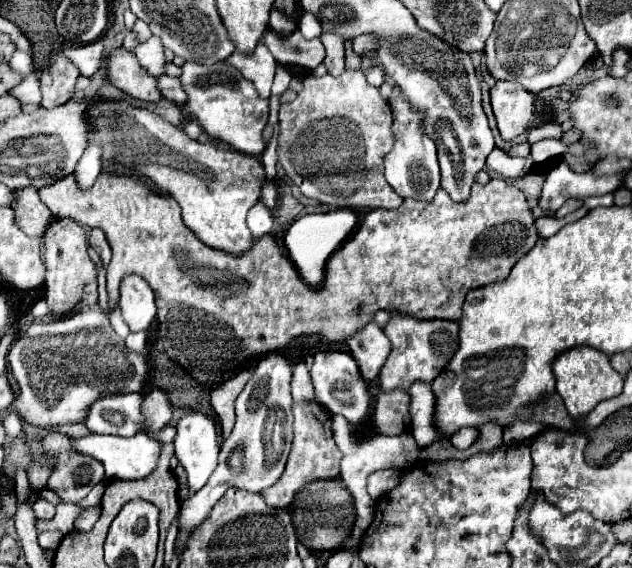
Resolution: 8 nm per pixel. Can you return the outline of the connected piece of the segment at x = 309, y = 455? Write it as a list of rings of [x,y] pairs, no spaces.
[[[296,402],[292,406],[294,410],[294,442],[287,460],[285,470],[275,485],[265,489],[260,494],[265,499],[268,506],[278,506],[278,508],[289,508],[294,502],[295,495],[302,489],[304,484],[310,480],[326,480],[326,478],[336,478],[338,476],[338,460],[342,454],[338,452],[338,446],[334,444],[332,438],[332,416],[324,412],[322,408],[322,420],[320,420],[320,406],[314,402]]]

